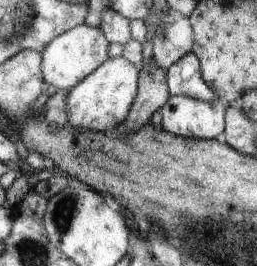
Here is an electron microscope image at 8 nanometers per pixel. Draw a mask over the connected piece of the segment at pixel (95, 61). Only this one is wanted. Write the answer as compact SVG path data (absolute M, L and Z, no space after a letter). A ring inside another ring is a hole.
M84 23L65 31L40 51L43 57L43 80L60 91L68 92L106 62L108 47L110 43L98 26L88 26Z

